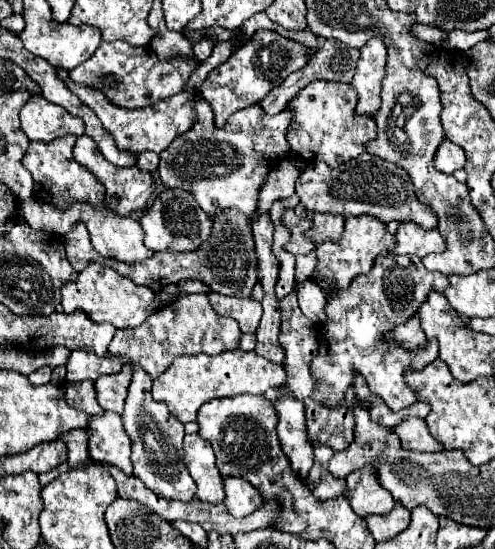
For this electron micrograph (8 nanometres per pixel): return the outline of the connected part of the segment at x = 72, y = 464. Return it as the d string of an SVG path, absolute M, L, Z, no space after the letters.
M83 427L83 429L73 429L73 431L67 431L67 433L61 433L59 439L67 445L67 451L69 451L69 469L83 469L87 467L89 463L95 463L93 459L79 459L81 455L79 453L87 453L87 439L89 439L89 429Z

